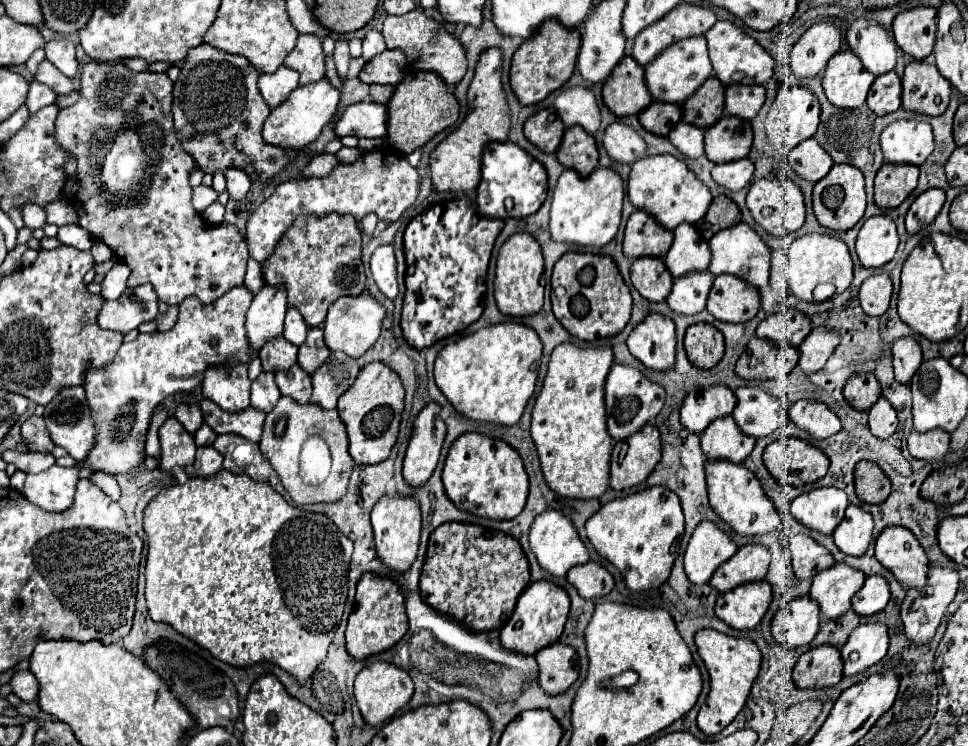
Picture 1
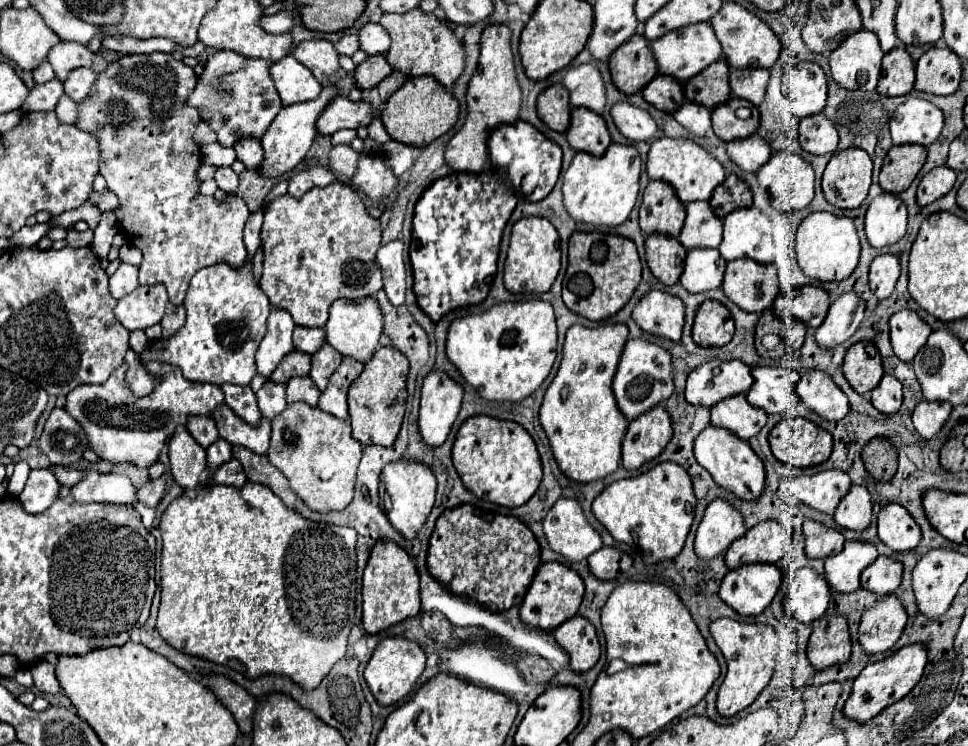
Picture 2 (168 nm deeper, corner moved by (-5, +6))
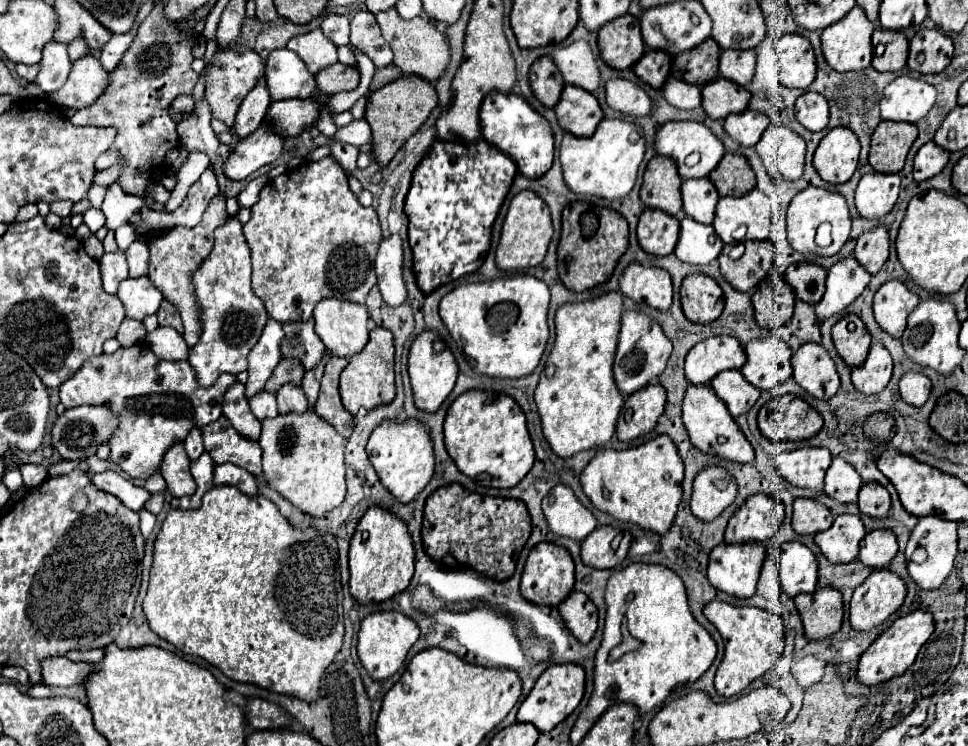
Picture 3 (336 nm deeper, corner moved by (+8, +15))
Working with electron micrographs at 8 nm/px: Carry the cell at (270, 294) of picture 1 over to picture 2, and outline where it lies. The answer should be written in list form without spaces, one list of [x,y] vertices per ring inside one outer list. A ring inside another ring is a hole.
[[[271,308],[267,334],[265,334],[263,342],[259,344],[259,350],[255,356],[257,358],[257,372],[265,380],[269,380],[273,370],[279,366],[279,362],[295,350],[293,340],[291,340],[293,328],[295,328],[295,322],[293,322],[293,318],[289,318],[287,310]]]

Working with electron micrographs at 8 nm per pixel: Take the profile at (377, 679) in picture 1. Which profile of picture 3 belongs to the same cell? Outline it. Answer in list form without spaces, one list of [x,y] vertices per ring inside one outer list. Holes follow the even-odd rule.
[[[380,611],[374,613],[370,617],[366,617],[360,623],[360,633],[358,633],[358,659],[362,663],[362,667],[366,669],[366,673],[374,679],[374,681],[384,681],[388,677],[392,677],[406,661],[406,655],[410,651],[410,647],[416,643],[420,631],[418,625],[408,619],[402,613],[396,611]]]

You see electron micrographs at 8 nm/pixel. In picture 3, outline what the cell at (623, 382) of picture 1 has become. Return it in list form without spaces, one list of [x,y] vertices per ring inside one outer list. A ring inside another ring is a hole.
[[[626,311],[622,315],[622,329],[620,329],[618,349],[614,357],[614,369],[612,369],[618,391],[624,397],[628,397],[630,393],[636,393],[638,389],[646,387],[652,379],[656,379],[666,369],[670,353],[672,353],[672,343],[656,321],[650,321],[646,313]]]

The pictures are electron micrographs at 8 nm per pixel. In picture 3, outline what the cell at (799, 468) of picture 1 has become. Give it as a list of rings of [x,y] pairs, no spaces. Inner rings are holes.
[[[782,395],[760,409],[758,427],[772,441],[804,441],[822,429],[822,417],[806,401]]]

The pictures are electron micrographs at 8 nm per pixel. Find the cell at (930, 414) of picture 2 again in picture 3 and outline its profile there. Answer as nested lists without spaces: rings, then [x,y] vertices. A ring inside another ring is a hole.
[[[908,373],[900,379],[900,395],[912,407],[922,407],[932,391],[932,383],[926,375]]]

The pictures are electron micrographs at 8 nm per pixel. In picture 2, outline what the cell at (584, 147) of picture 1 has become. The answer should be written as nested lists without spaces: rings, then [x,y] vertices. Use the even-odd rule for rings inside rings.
[[[585,108],[571,110],[571,124],[567,130],[567,140],[573,150],[589,152],[593,156],[601,156],[611,144],[611,136],[609,136],[603,116]]]

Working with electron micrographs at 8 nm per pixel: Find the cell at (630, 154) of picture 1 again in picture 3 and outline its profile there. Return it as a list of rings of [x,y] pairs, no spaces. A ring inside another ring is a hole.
[[[626,79],[606,83],[606,103],[626,117],[644,117],[650,113],[650,99],[642,87]]]

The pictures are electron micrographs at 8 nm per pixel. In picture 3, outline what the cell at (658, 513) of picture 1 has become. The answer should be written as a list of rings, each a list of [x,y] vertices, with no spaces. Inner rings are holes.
[[[658,435],[658,437],[650,439],[648,443],[632,447],[632,449],[598,451],[596,457],[582,471],[580,483],[582,483],[584,493],[588,495],[588,499],[592,501],[592,505],[596,509],[608,513],[616,521],[630,521],[644,531],[654,531],[658,535],[664,535],[672,527],[672,521],[678,511],[678,503],[682,499],[682,489],[680,489],[682,479],[684,479],[684,465],[676,451],[676,445],[670,441],[670,437]]]

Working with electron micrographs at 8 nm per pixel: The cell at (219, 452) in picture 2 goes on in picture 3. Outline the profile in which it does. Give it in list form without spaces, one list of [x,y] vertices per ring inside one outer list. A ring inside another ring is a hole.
[[[206,451],[196,461],[190,463],[190,473],[192,473],[192,477],[194,477],[196,485],[198,485],[194,495],[190,497],[190,507],[192,509],[200,507],[202,495],[212,487],[212,469],[214,469],[214,461],[212,461],[212,457],[208,457]]]

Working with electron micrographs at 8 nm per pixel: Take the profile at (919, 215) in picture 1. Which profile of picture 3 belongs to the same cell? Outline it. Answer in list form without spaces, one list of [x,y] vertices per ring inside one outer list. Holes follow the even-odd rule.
[[[936,143],[924,145],[914,157],[914,171],[912,171],[914,181],[920,183],[920,181],[926,181],[926,179],[938,175],[946,167],[948,157],[950,157],[950,153],[940,149]]]

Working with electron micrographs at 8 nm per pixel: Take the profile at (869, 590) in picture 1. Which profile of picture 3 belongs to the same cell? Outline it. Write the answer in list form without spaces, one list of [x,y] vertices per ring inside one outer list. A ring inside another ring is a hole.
[[[872,531],[860,541],[860,553],[858,559],[860,563],[872,567],[872,569],[884,569],[888,563],[894,559],[898,551],[896,535],[888,531]]]

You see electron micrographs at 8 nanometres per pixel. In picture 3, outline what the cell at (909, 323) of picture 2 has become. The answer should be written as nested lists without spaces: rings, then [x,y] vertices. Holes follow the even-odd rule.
[[[886,281],[874,297],[876,323],[884,329],[884,333],[900,339],[906,329],[906,319],[916,309],[918,301],[918,295],[914,295],[904,283]]]

